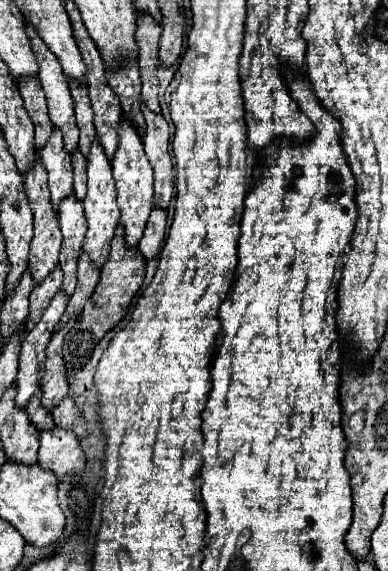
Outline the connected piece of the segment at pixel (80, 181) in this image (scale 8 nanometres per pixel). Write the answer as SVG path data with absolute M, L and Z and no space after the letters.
M78 149L72 153L72 167L74 167L74 195L76 199L82 201L86 195L86 159Z

